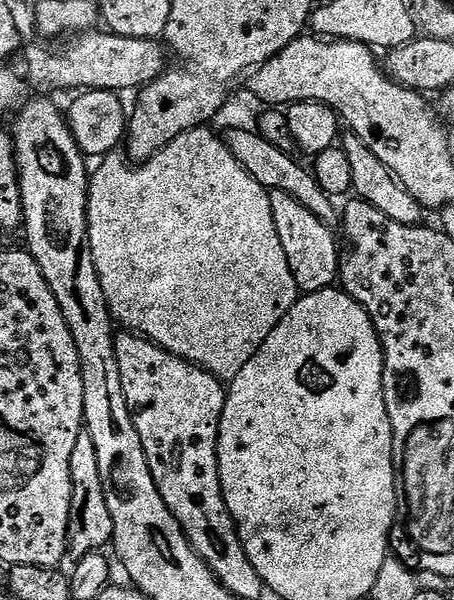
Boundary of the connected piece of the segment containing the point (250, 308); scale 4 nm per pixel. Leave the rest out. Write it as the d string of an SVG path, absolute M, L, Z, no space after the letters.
M210 127L194 128L181 134L173 142L161 149L151 160L144 160L136 166L122 151L111 152L98 161L99 169L92 171L87 186L87 241L93 254L93 266L97 266L97 274L101 278L101 290L105 290L105 302L109 306L112 317L124 329L130 330L159 345L174 356L196 364L206 372L211 372L218 380L230 382L237 374L241 374L241 366L257 354L257 350L269 338L269 334L285 318L288 310L295 305L301 293L293 278L293 270L289 270L289 258L285 258L285 250L281 246L281 238L277 238L277 226L273 222L273 206L271 192L261 186L244 170L241 162L233 158L227 148L226 139Z

